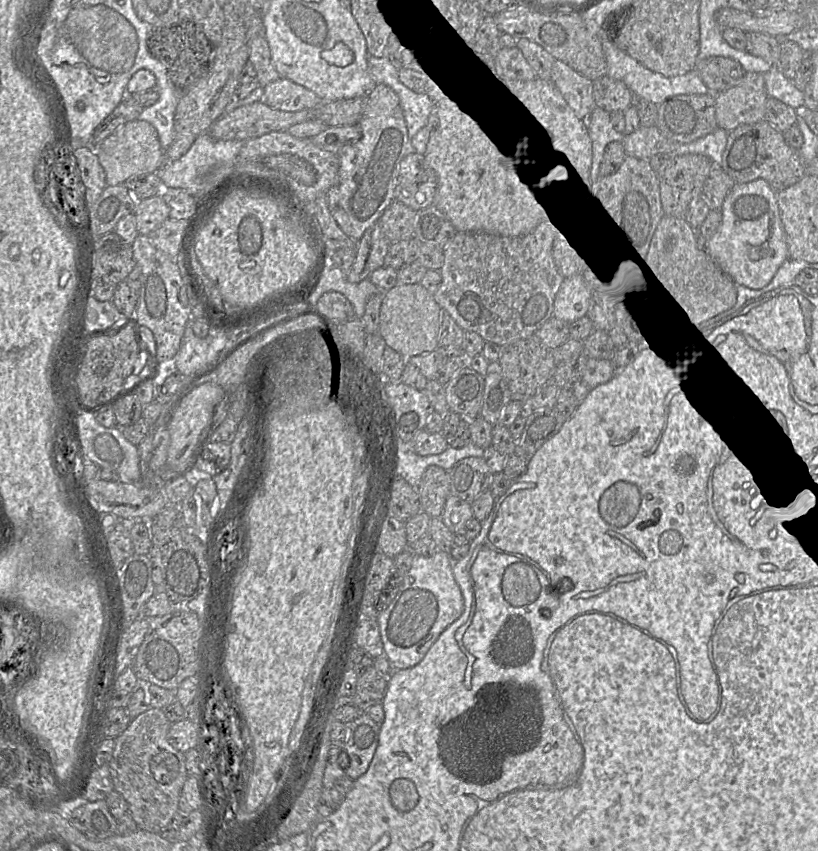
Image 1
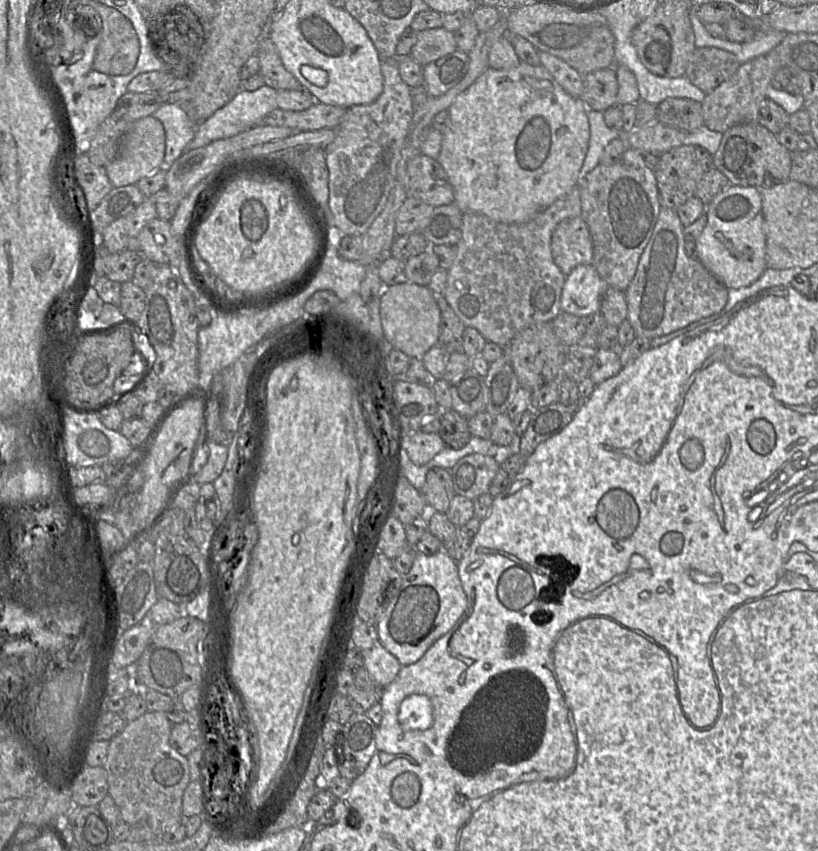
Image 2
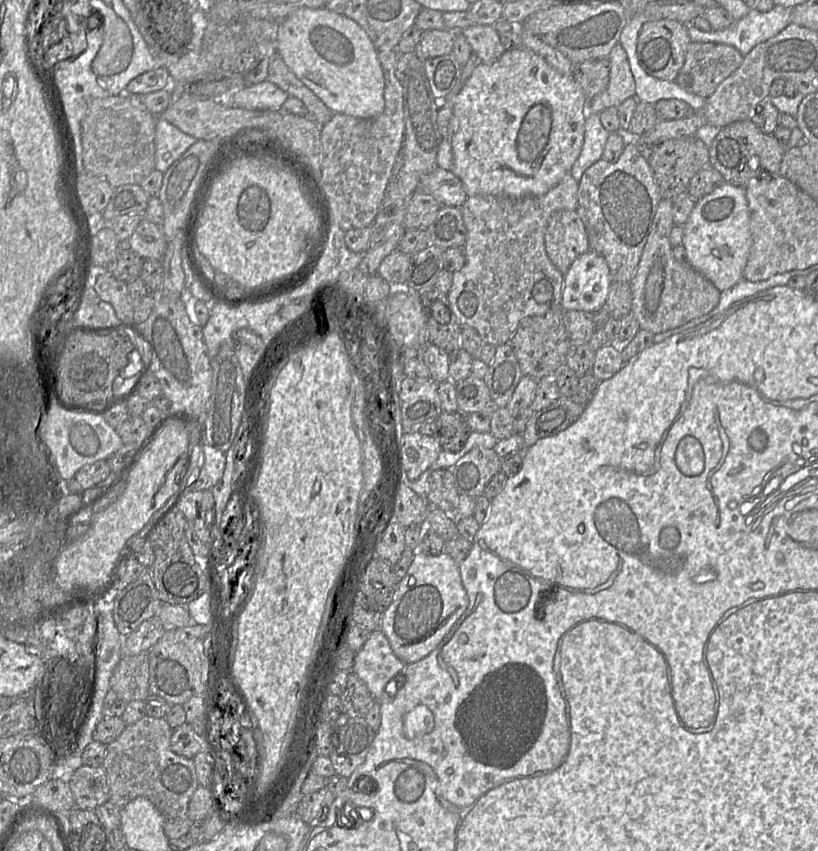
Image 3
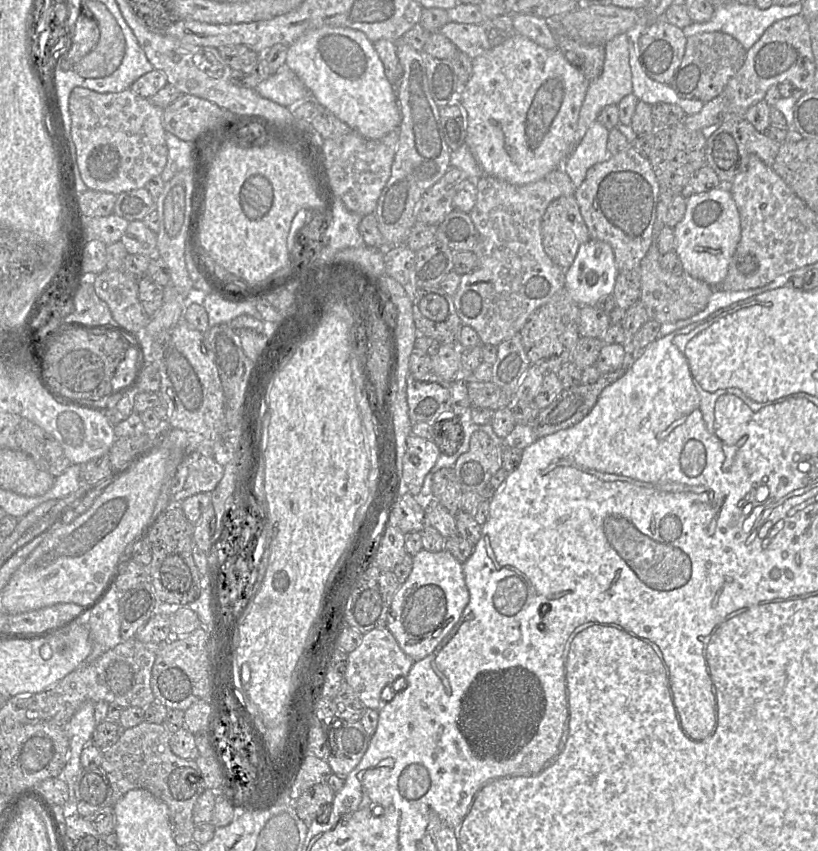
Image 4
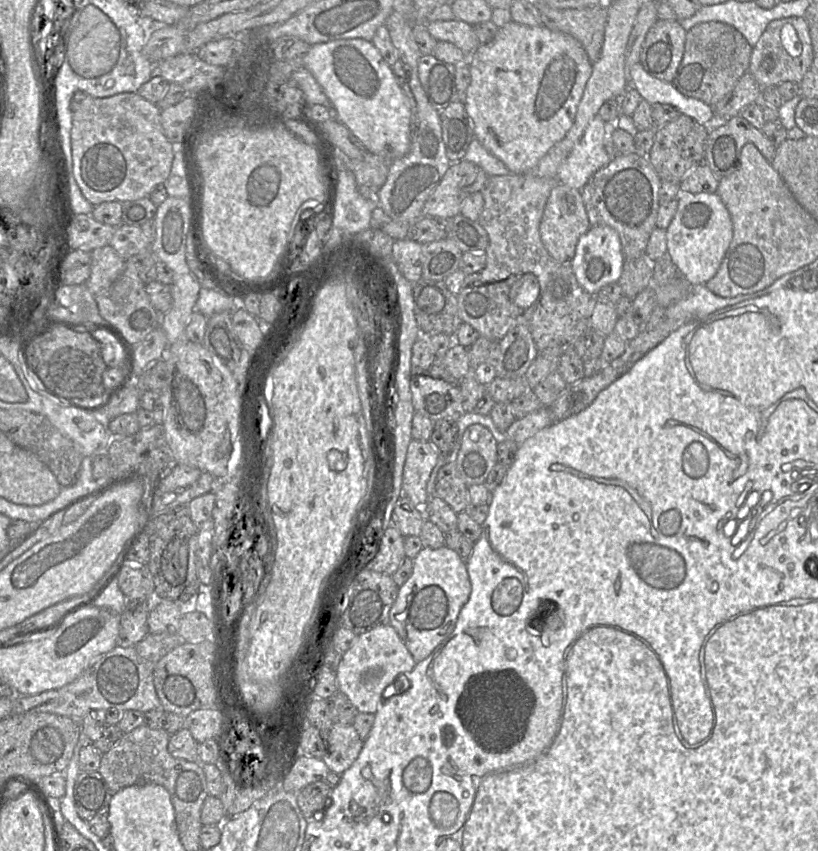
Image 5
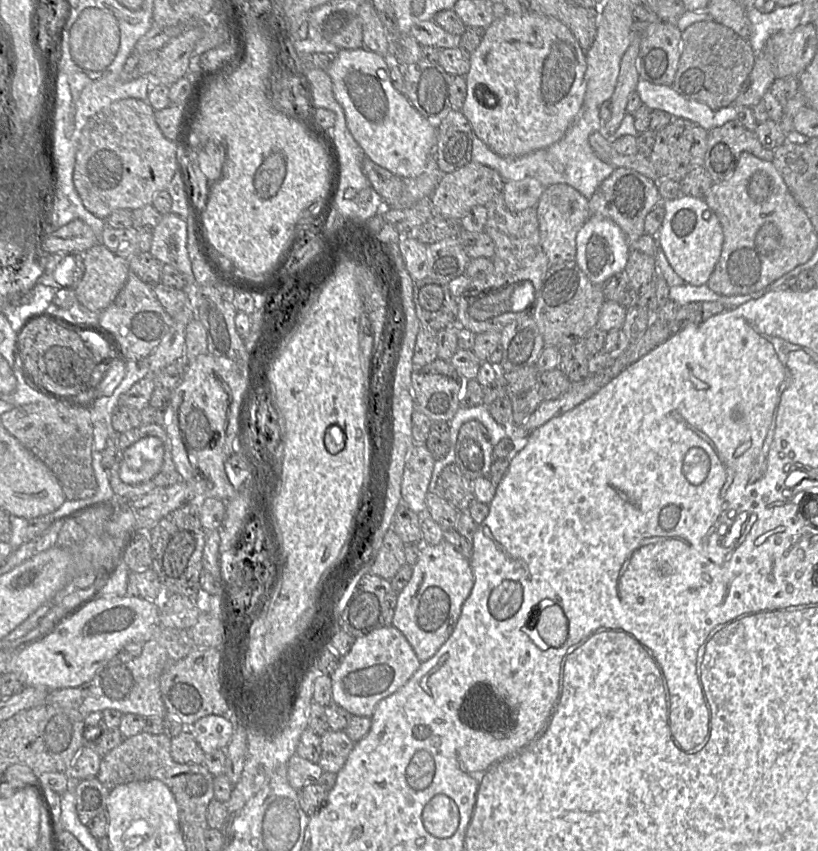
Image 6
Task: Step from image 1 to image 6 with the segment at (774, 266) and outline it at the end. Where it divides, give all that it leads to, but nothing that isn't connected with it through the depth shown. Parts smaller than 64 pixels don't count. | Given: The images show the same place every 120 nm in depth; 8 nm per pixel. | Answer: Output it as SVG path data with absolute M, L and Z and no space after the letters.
M681 195L661 203L665 216L656 235L658 248L663 250L674 272L686 284L706 284L720 258L724 241L723 230L716 214L704 199L691 196Z

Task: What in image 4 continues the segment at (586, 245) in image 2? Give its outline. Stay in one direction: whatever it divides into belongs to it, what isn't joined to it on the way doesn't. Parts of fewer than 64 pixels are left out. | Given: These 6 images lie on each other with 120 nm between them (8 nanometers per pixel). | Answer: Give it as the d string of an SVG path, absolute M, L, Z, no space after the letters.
M574 195L549 204L541 221L541 237L549 258L561 269L568 269L579 247L591 239Z

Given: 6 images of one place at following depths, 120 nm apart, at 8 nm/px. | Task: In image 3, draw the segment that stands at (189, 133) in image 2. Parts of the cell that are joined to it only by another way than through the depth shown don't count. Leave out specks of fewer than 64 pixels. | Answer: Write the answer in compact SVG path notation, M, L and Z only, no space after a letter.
M157 116L155 131L155 169L165 173L197 139L182 132L162 116Z

